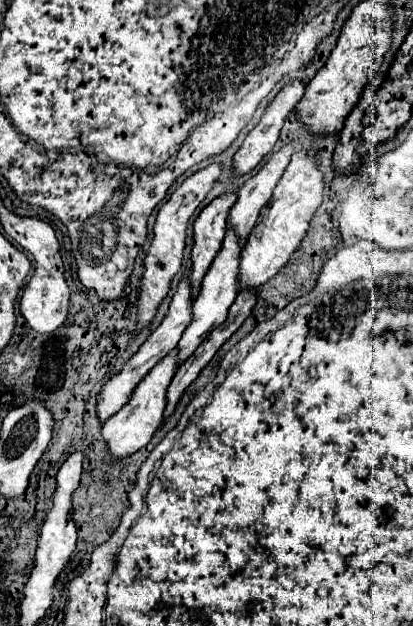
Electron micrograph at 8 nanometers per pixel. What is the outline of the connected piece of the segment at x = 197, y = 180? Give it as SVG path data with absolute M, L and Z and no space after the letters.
M212 163L210 167L190 175L188 179L184 179L184 183L172 193L172 197L158 211L158 217L156 217L156 223L154 223L154 239L150 243L150 249L148 249L146 257L144 257L144 275L140 279L140 283L142 283L140 289L142 291L140 291L140 299L138 299L138 321L136 321L136 327L130 331L130 335L140 333L146 325L152 323L158 305L162 303L162 299L166 297L166 293L170 289L172 277L180 271L188 221L190 221L192 213L196 211L196 207L206 197L206 193L214 187L214 183L218 181L220 173L222 173L222 165Z

